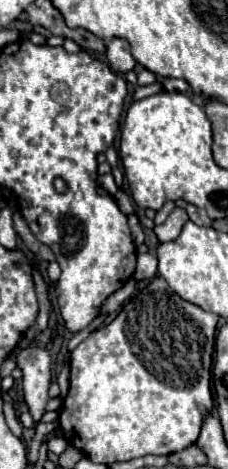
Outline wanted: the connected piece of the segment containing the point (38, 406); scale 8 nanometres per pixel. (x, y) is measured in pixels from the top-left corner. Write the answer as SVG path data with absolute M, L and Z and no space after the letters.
M25 347L17 355L17 365L23 371L23 397L33 421L41 421L49 401L51 355L47 349Z

